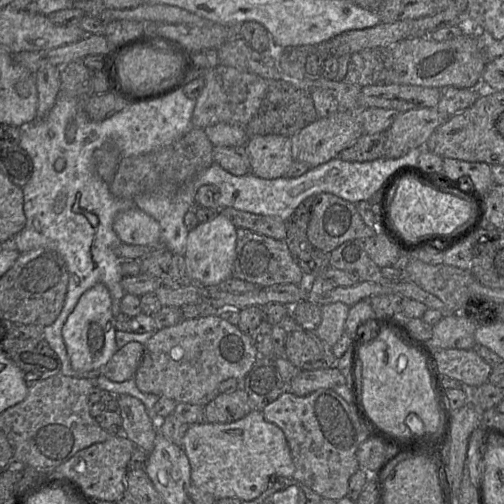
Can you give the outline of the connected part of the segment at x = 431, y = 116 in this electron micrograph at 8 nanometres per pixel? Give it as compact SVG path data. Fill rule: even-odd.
M418 108L400 113L385 131L384 157L400 158L414 148L423 148L434 130L444 121L436 108Z

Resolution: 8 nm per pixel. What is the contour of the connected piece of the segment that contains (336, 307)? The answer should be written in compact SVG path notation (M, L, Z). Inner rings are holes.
M342 302L321 306L321 322L314 334L333 347L345 332L345 322L350 306Z

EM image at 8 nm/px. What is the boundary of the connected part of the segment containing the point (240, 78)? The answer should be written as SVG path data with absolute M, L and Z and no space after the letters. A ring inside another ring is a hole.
M219 64L203 72L205 85L196 98L191 122L205 128L220 122L245 126L259 109L266 94L268 80L254 73Z

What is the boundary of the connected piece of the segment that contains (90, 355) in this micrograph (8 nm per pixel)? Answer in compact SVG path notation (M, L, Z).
M97 283L81 295L63 325L62 338L71 367L77 373L100 370L118 350L115 342L115 317L112 314L111 306L109 290L104 284Z

